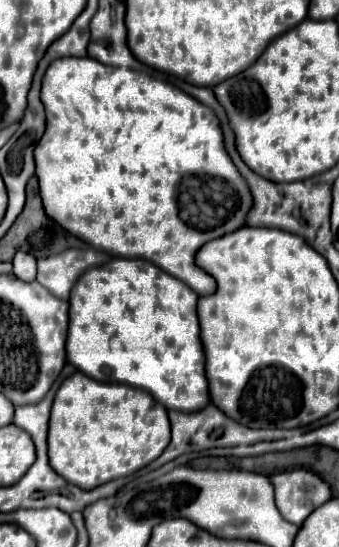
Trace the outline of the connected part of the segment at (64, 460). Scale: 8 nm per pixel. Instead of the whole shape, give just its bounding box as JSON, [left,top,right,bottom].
[48,371,170,489]

